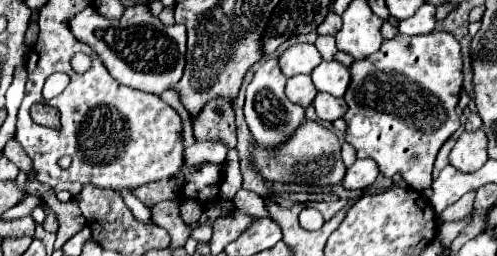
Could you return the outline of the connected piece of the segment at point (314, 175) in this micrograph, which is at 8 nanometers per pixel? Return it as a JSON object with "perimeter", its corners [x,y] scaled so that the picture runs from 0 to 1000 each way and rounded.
{"perimeter":[[[614,473],[610,504],[586,535],[553,613],[537,613],[529,582],[517,574],[513,645],[529,676],[537,707],[565,707],[565,715],[614,715],[614,723],[674,723],[686,715],[694,691],[694,645],[686,629],[686,566],[670,512],[654,504],[638,473]]]}

